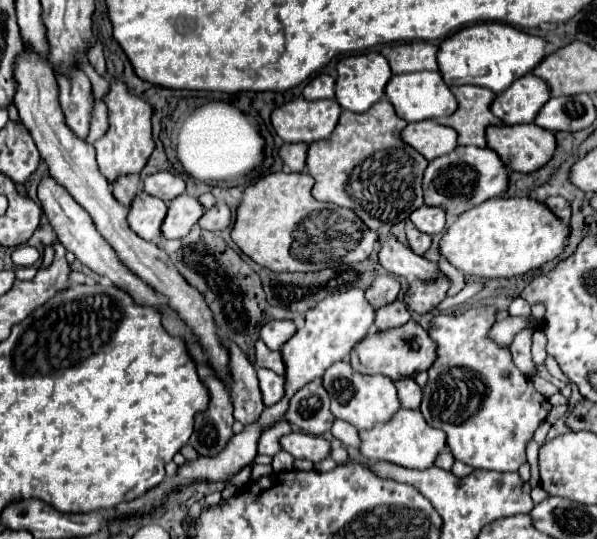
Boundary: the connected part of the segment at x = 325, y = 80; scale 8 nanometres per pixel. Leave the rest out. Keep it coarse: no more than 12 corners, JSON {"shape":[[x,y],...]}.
{"shape":[[317,74],[303,90],[307,100],[335,96],[335,80]]}

